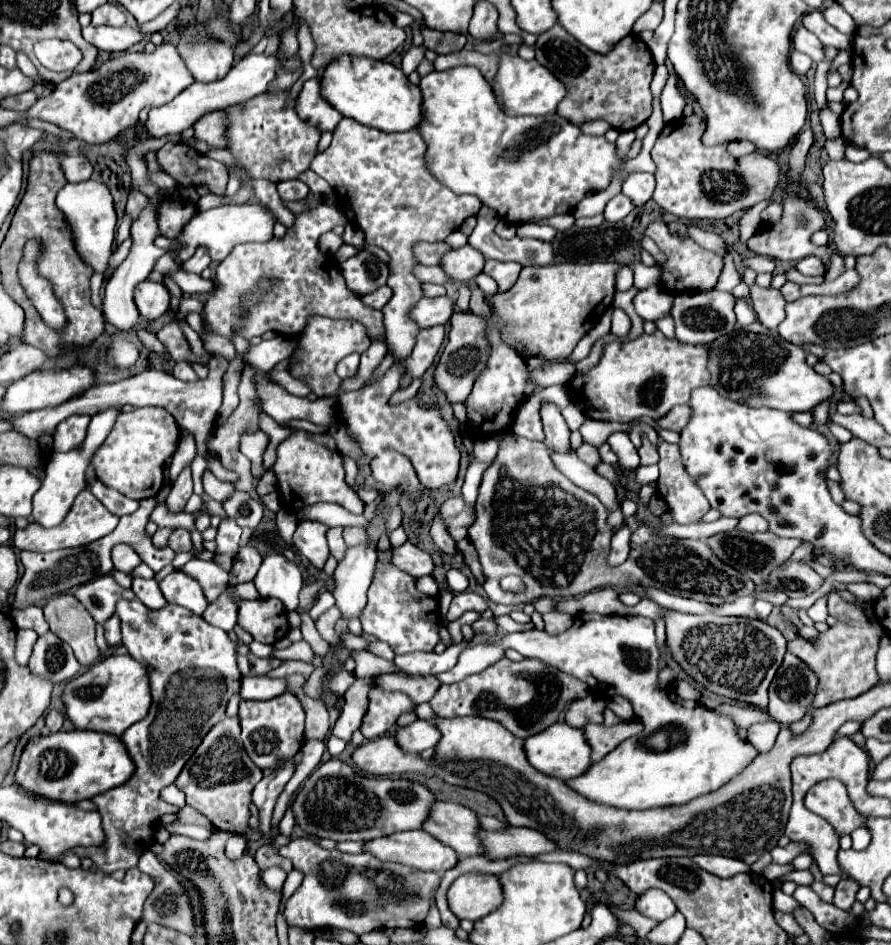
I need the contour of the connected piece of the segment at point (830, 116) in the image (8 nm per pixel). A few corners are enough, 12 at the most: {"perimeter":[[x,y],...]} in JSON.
{"perimeter":[[829,108],[821,112],[821,124],[827,140],[841,136],[839,116]]}

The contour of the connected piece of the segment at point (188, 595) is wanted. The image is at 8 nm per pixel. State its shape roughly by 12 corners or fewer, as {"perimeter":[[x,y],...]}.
{"perimeter":[[175,570],[161,582],[169,604],[203,614],[207,600],[201,586]]}

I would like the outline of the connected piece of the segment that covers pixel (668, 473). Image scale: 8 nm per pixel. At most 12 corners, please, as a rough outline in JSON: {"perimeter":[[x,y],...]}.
{"perimeter":[[659,442],[659,492],[677,524],[701,522],[703,492],[677,444]]}

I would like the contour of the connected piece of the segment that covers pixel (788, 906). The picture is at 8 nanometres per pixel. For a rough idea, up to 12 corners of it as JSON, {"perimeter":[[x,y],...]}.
{"perimeter":[[781,890],[773,894],[773,908],[793,912],[799,904]]}

